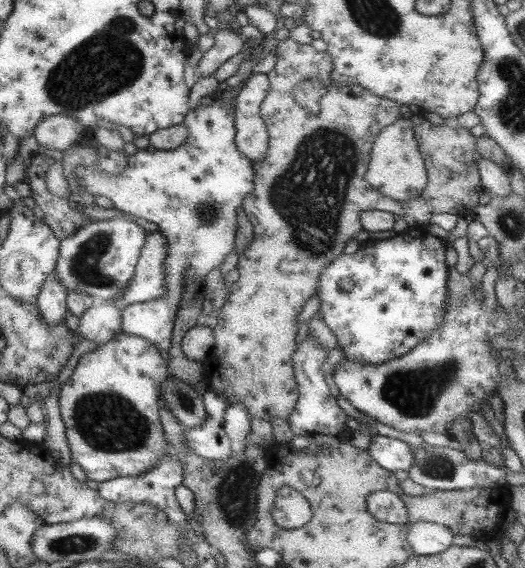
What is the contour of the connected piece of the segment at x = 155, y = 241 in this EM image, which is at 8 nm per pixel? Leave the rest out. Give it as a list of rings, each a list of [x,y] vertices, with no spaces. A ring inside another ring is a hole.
[[[157,230],[144,233],[143,244],[127,286],[109,303],[123,310],[130,304],[137,304],[162,297],[164,293],[164,258],[166,242]]]

